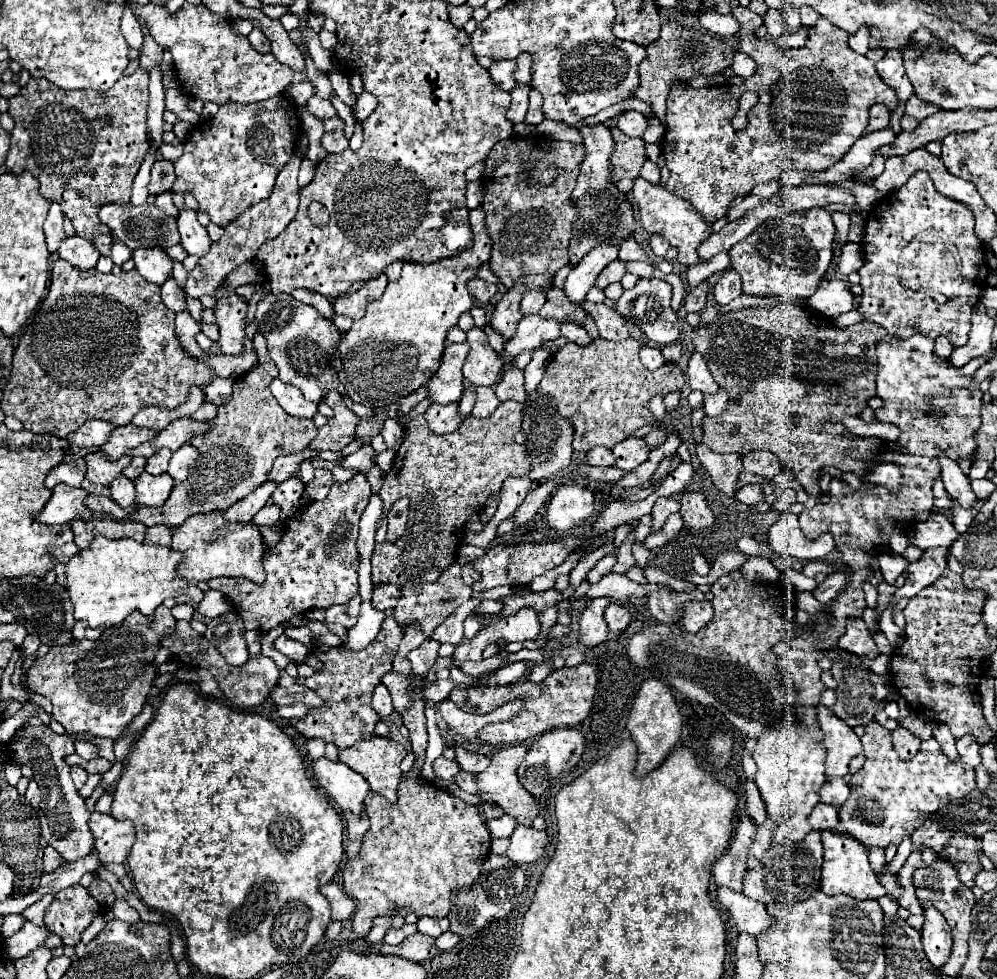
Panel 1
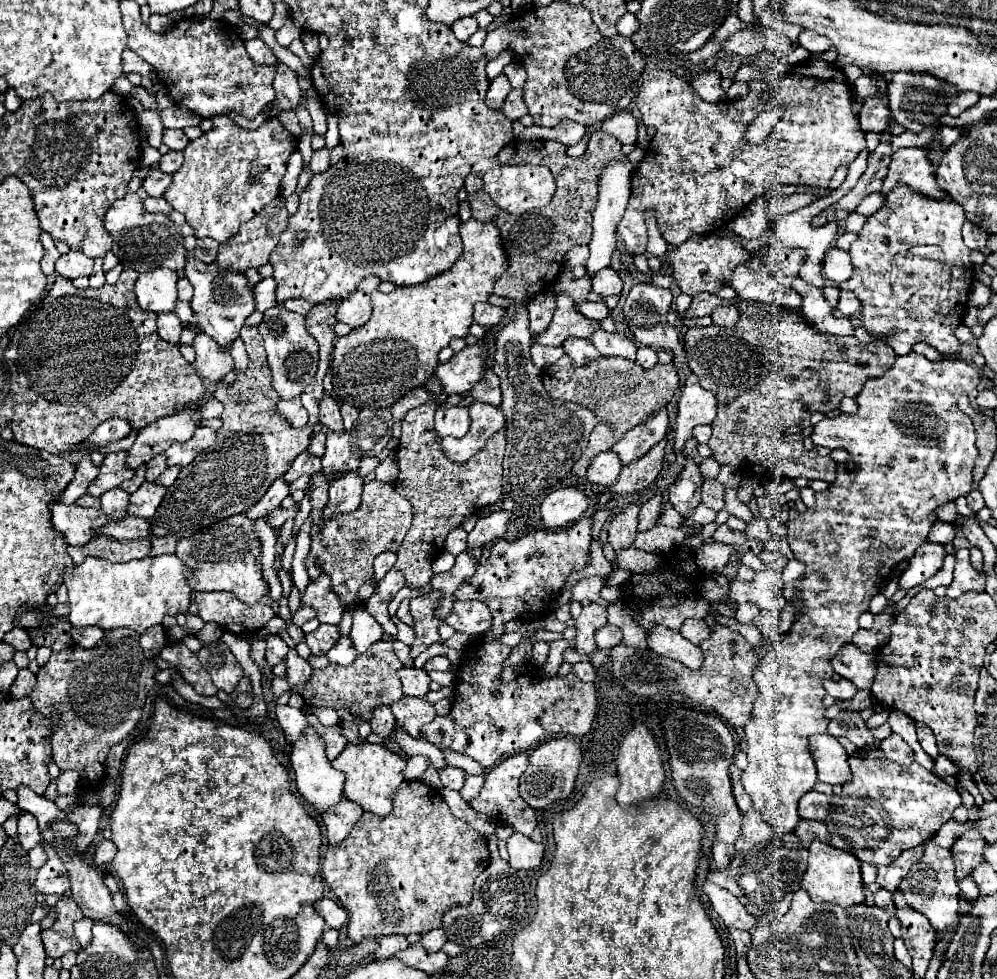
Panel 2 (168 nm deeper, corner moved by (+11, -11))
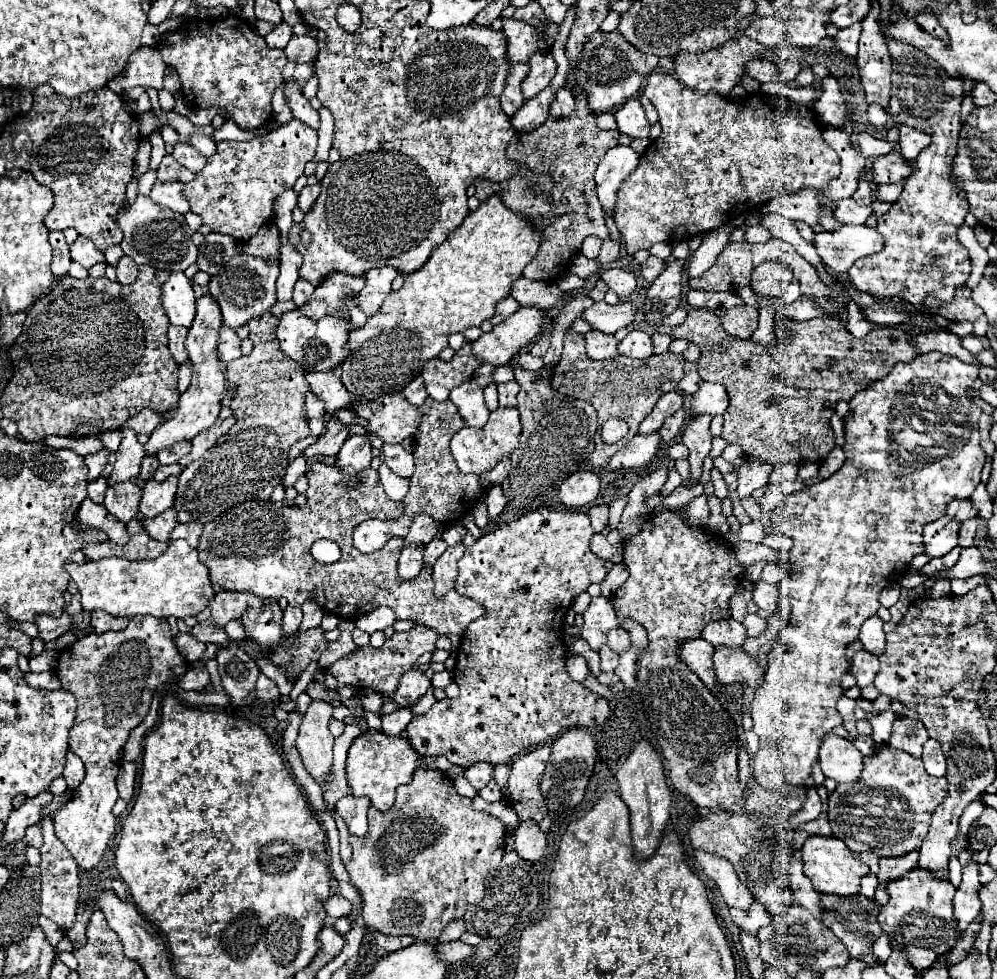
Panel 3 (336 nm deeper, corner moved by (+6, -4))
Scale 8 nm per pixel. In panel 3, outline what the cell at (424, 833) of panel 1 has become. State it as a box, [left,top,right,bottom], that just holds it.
[347,766,505,940]

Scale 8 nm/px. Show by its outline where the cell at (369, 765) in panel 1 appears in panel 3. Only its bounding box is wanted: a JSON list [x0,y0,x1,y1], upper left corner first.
[347,730,419,812]

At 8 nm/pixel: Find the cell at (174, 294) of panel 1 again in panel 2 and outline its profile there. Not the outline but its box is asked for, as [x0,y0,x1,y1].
[158,313,182,345]

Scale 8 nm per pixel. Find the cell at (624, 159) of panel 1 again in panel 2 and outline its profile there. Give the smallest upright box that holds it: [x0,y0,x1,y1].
[466,131,624,305]

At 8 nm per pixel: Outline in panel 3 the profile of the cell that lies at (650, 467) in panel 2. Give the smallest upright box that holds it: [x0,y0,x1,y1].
[659,408,687,444]

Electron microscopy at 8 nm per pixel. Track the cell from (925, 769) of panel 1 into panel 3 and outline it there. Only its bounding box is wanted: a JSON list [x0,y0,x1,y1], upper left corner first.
[829,746,947,856]

